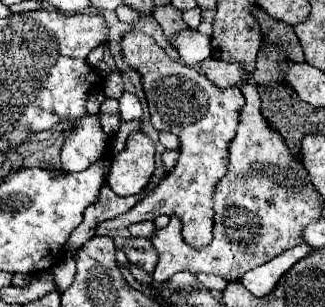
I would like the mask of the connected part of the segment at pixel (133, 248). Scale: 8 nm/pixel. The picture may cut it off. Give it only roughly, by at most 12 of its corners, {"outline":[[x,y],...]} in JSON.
{"outline":[[127,237],[129,263],[155,271],[157,251],[147,237]]}

